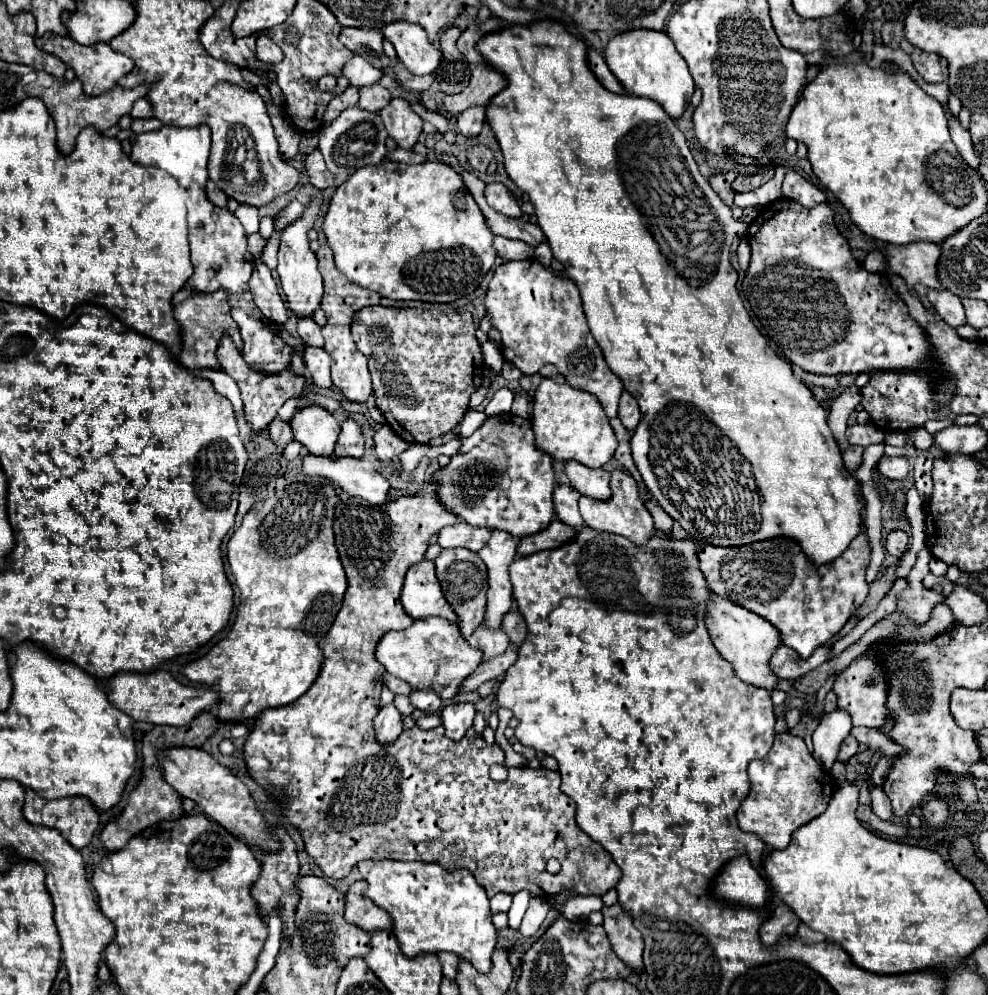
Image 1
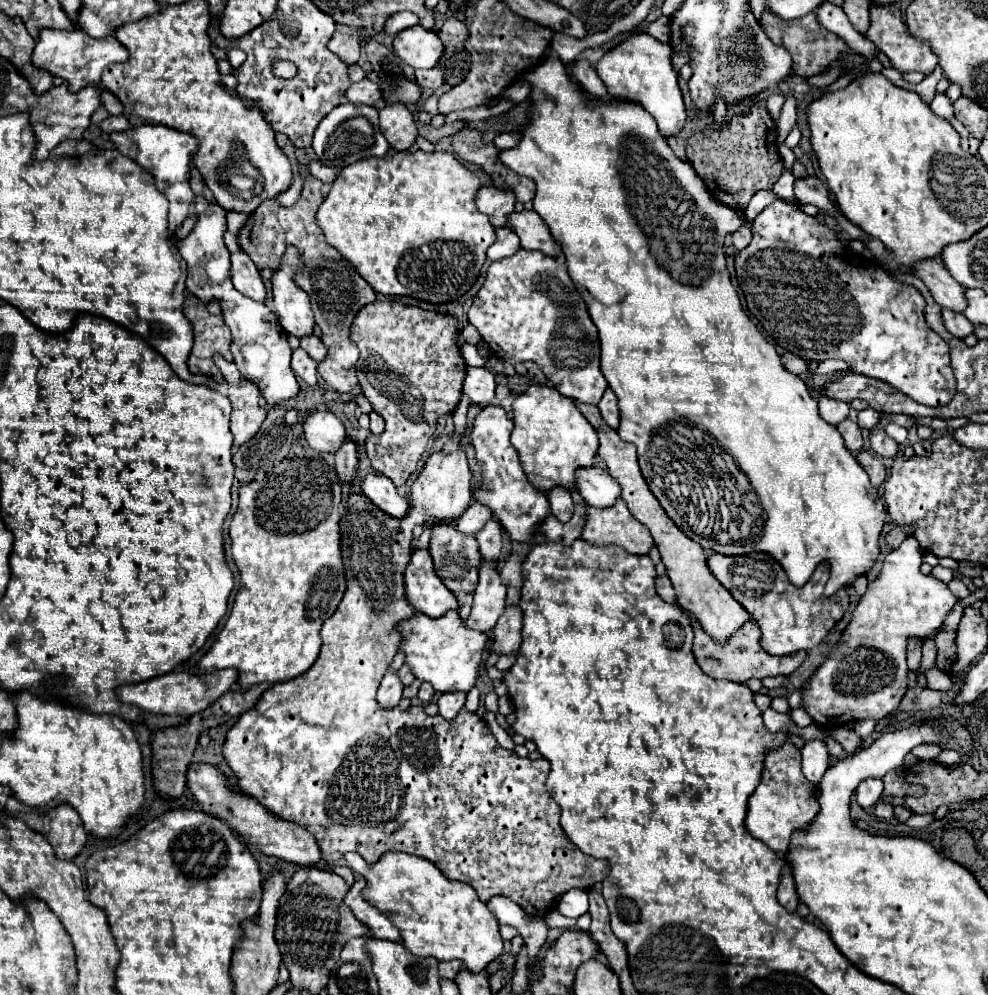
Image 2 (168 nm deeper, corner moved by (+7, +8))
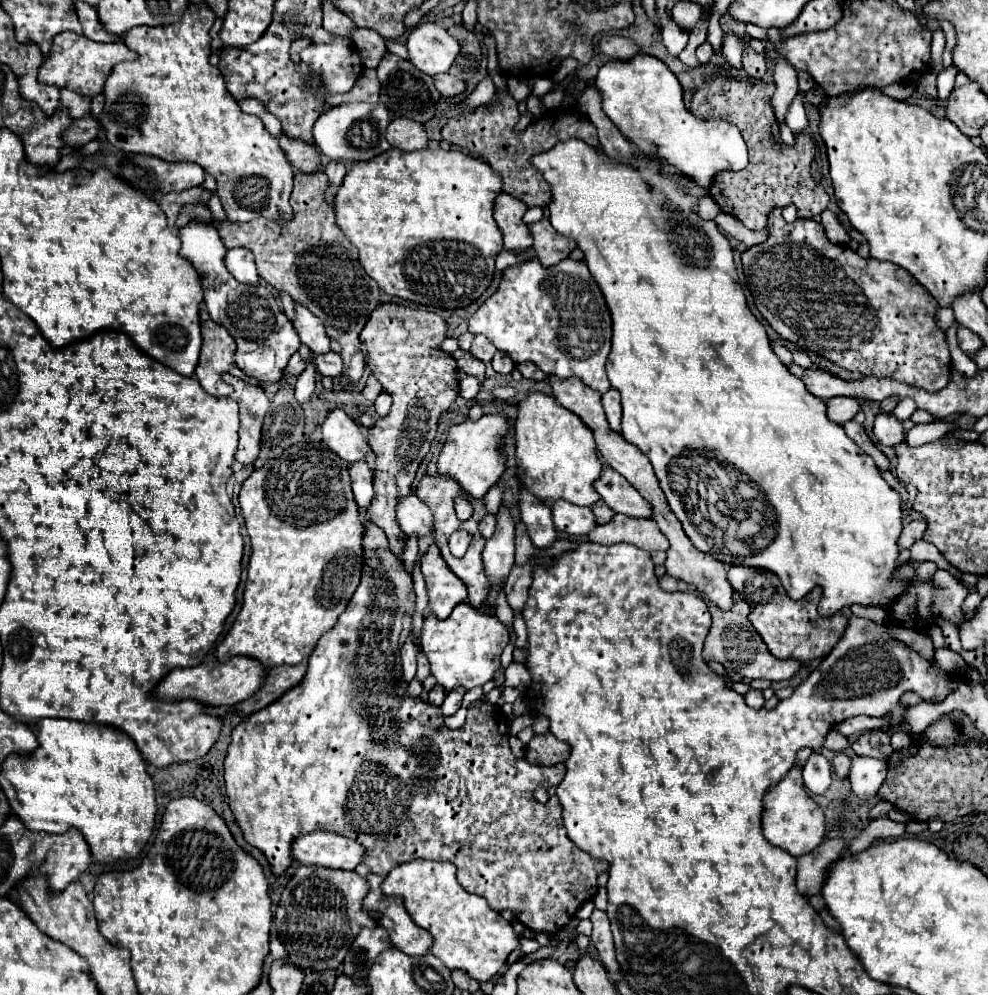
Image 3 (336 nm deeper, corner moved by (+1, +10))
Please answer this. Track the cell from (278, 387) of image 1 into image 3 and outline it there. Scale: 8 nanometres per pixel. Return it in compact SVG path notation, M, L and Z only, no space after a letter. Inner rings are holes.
M224 374L224 382L234 388L234 400L240 406L240 444L236 460L250 464L260 452L260 430L264 416L270 410L270 398L262 386L248 384L232 374Z

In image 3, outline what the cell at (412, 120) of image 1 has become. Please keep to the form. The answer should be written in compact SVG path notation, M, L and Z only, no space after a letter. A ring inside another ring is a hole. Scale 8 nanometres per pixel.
M396 118L390 122L386 130L386 138L390 146L400 148L400 150L420 150L426 148L428 136L426 130L420 122L414 122L410 118Z

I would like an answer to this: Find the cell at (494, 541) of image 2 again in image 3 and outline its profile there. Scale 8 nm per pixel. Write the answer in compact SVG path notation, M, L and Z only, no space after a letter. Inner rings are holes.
M486 514L482 520L480 520L480 534L488 540L496 530L496 516L492 514Z

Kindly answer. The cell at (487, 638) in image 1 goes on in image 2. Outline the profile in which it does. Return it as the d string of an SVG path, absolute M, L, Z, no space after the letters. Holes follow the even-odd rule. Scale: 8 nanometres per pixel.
M482 562L478 574L478 586L474 592L472 614L464 622L466 628L490 634L490 630L496 626L498 618L504 612L506 606L504 596L506 596L506 584L500 578L498 568L492 568L492 564Z

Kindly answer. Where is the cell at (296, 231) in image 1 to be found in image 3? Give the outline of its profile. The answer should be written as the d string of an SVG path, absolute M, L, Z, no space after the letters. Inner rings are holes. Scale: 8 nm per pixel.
M294 304L294 330L298 332L300 340L314 352L314 354L322 354L326 350L330 350L330 340L324 332L324 326L322 326L322 320L312 314L306 306L302 304Z

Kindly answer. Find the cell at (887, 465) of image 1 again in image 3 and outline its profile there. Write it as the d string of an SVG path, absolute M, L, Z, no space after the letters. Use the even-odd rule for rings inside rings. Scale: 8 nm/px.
M878 414L874 422L874 436L882 446L896 446L900 444L906 434L902 424L892 414Z

